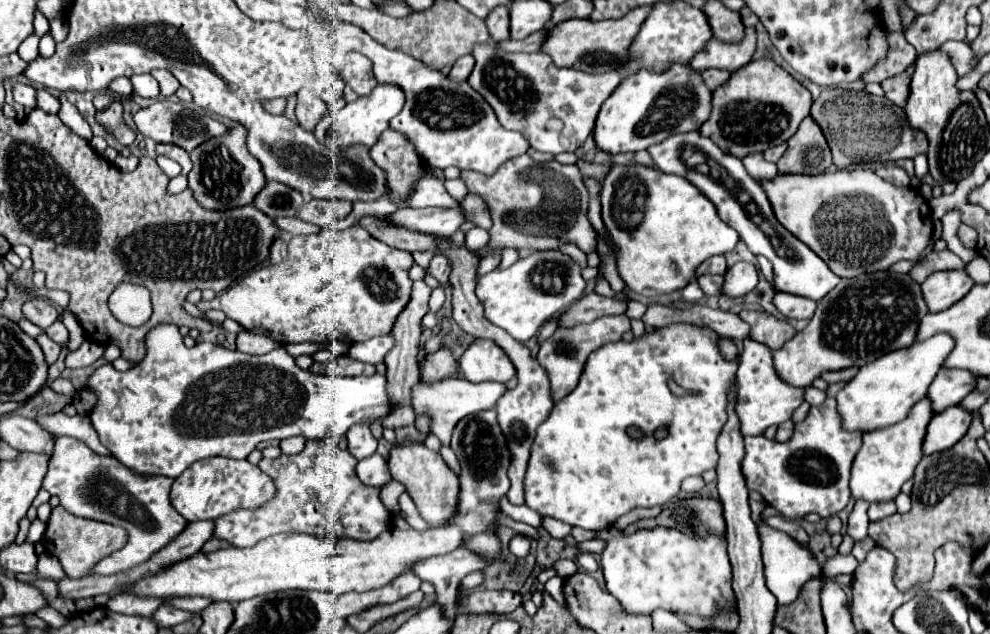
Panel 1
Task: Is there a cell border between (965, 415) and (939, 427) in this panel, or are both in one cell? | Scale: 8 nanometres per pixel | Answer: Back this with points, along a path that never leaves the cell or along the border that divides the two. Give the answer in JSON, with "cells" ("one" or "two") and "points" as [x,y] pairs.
{"cells":"one","points":[[952,414]]}

